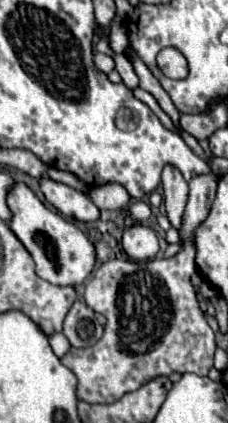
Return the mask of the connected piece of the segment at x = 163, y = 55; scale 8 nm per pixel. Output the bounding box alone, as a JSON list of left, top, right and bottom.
[156,47,188,79]

